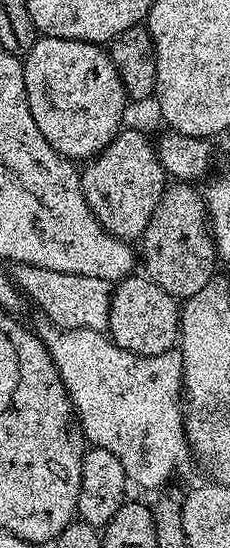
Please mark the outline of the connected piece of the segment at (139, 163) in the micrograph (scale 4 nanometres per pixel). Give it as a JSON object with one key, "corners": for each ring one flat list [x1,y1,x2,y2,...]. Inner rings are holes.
{"corners":[[121,128,115,139,83,166,80,186,90,211,104,230,132,243,144,236,146,223,150,223,150,215,154,215,154,207,164,194,166,174,154,141,128,128]]}

